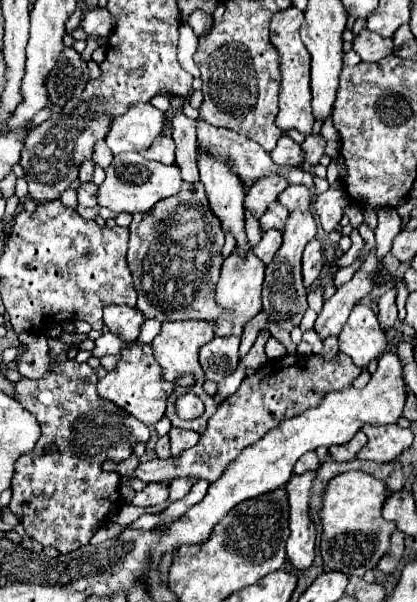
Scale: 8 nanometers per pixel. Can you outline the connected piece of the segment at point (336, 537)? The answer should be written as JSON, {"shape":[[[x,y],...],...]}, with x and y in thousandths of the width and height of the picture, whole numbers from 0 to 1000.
{"shape":[[[825,784],[801,791],[777,821],[772,844],[763,847],[772,867],[767,920],[782,947],[815,947],[835,957],[873,957],[935,910],[935,887],[945,870],[916,860],[916,837],[930,824],[926,804],[882,791],[878,784]]]}

